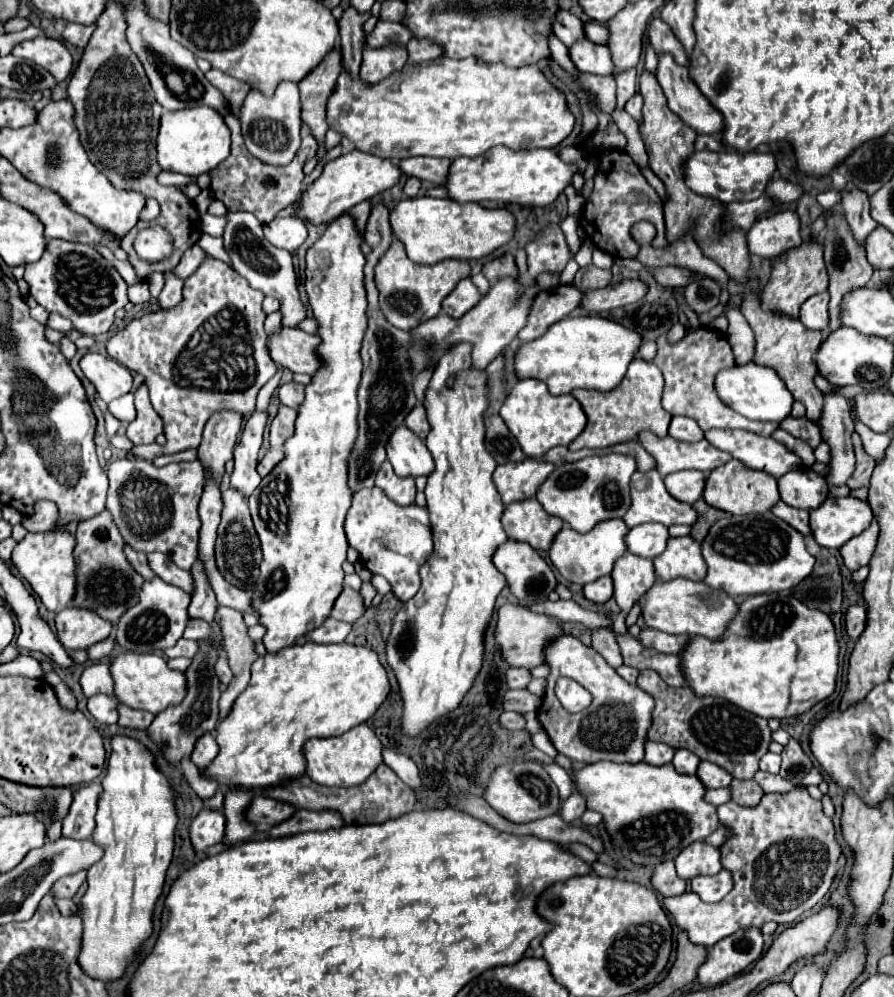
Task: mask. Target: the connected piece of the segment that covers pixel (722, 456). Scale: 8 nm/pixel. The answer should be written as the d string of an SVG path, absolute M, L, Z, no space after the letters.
M641 432L639 442L657 460L657 470L661 476L671 474L669 468L711 472L731 460L729 452L723 452L723 450L711 446L705 438L701 442L687 444L687 442L679 442L671 436L659 438L651 432Z

